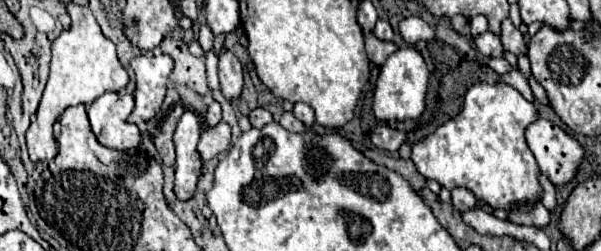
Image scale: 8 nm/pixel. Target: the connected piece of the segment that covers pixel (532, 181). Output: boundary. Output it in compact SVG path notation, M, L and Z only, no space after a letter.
M475 83L465 93L463 111L455 117L437 127L431 135L427 135L423 141L413 145L411 159L417 167L417 171L429 179L437 181L441 187L447 187L449 191L453 187L469 189L481 203L485 203L491 209L503 209L511 211L513 205L519 205L523 201L541 201L543 187L539 183L539 165L525 141L525 129L539 119L539 113L533 103L529 103L517 89L505 83Z

